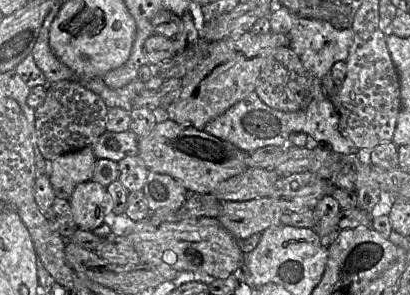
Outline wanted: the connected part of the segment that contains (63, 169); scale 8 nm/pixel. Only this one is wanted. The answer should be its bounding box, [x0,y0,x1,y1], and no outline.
[49,146,96,200]

